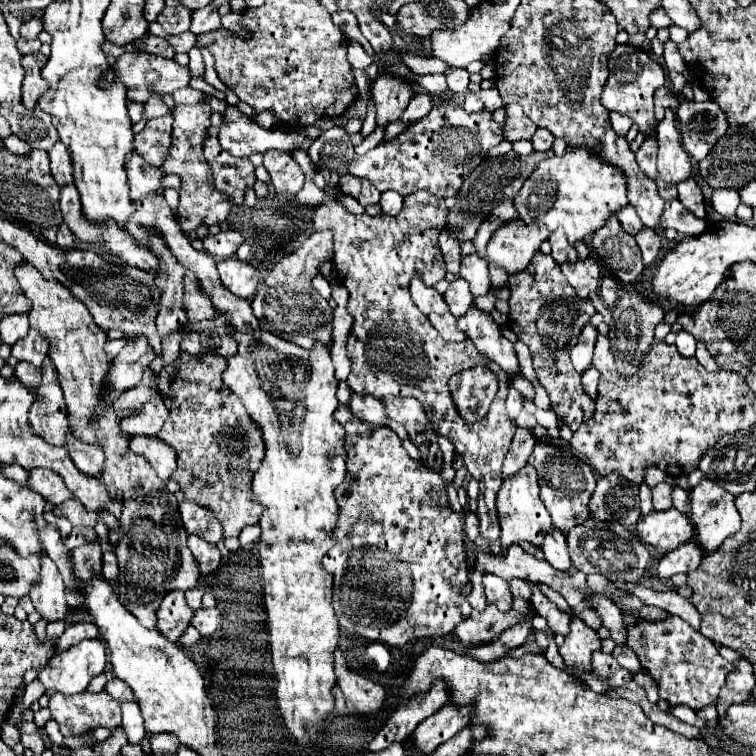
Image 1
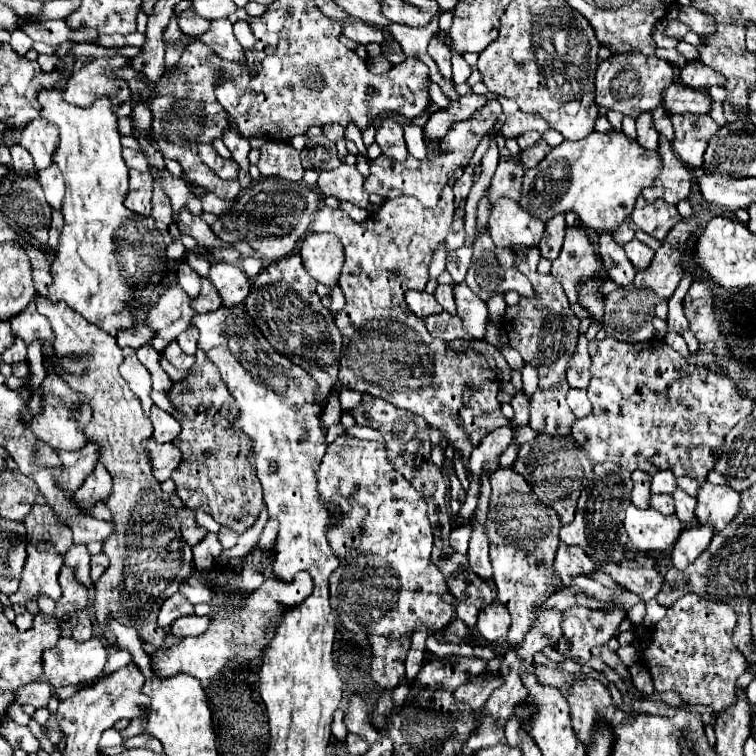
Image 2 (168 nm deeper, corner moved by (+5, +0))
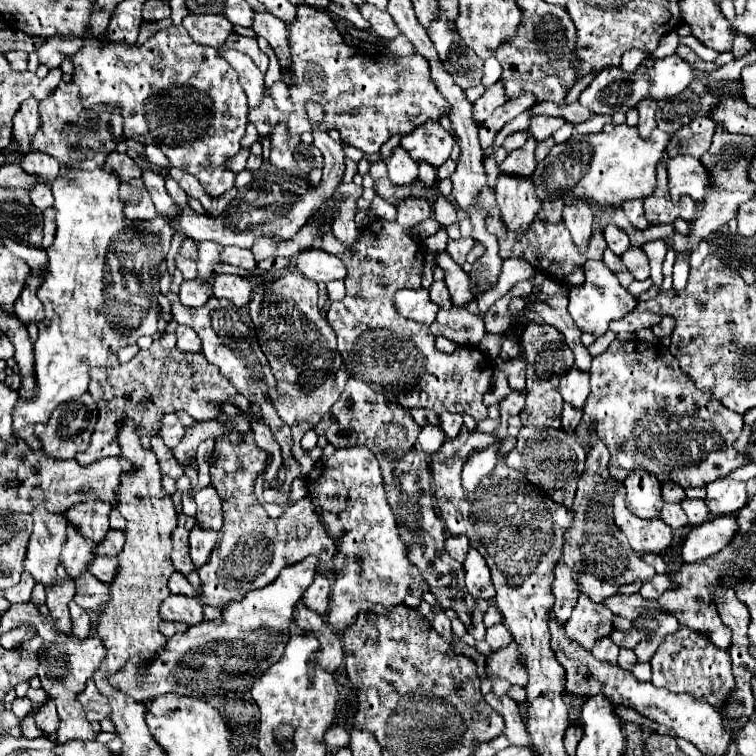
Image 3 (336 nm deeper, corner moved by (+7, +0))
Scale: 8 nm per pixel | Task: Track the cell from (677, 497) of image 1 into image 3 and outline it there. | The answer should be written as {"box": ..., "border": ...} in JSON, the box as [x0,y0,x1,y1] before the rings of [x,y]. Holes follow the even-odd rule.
{"box":[681,499,709,525],"border":[[[685,499],[681,503],[681,507],[685,509],[691,525],[701,525],[701,523],[705,523],[709,519],[709,507],[701,499]]]}

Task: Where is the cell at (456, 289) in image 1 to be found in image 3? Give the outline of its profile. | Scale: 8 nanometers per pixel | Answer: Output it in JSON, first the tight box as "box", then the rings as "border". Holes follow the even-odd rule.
{"box":[429,281,451,309],"border":[[[433,281],[433,285],[429,287],[429,297],[433,303],[437,303],[441,309],[451,309],[451,297],[449,297],[449,289],[445,285],[445,281]]]}

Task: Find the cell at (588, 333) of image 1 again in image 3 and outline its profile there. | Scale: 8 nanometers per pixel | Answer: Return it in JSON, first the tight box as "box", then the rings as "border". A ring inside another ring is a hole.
{"box":[559,367,589,411],"border":[[[575,367],[561,379],[559,385],[561,397],[565,403],[573,405],[577,411],[583,411],[589,397],[589,373],[581,373]]]}

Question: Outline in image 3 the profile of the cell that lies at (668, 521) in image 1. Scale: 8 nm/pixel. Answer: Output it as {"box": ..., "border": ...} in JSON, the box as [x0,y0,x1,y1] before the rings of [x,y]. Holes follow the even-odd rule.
{"box":[613,489,673,555],"border":[[[619,489],[613,495],[613,521],[629,539],[631,549],[637,551],[639,555],[661,553],[663,549],[667,549],[671,545],[673,533],[671,533],[669,525],[665,525],[661,519],[645,521],[645,519],[639,519],[637,515],[629,513],[629,509],[625,507],[623,491],[619,491]]]}

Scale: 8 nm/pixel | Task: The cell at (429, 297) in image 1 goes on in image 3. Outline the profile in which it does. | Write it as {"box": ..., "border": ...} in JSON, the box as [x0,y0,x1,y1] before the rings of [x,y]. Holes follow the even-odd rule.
{"box":[395,287,439,325],"border":[[[423,287],[399,289],[395,293],[395,309],[401,317],[413,319],[423,325],[431,325],[439,311],[439,307],[433,301],[429,301],[429,293]]]}

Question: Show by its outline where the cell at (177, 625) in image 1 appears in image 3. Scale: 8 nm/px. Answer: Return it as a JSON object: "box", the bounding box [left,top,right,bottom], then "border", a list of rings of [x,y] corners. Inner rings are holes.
{"box":[161,595,205,625],"border":[[[171,595],[165,601],[165,605],[161,605],[161,617],[167,621],[181,621],[187,625],[195,625],[201,619],[205,619],[199,599],[181,595]]]}

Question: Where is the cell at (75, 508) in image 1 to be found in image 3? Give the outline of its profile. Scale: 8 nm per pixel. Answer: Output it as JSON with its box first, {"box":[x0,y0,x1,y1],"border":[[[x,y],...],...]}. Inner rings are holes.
{"box":[95,529,125,557],"border":[[[109,529],[105,541],[101,541],[101,545],[95,547],[95,553],[97,553],[97,557],[117,557],[121,553],[123,545],[125,545],[125,535],[121,531]]]}

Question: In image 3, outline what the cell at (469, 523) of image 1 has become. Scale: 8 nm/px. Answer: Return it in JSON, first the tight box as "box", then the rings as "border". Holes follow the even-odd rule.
{"box":[445,537,469,563],"border":[[[449,537],[447,541],[445,541],[445,547],[447,547],[447,553],[455,559],[455,561],[459,561],[459,563],[463,563],[465,561],[465,557],[467,557],[467,551],[469,551],[469,539],[467,537]]]}

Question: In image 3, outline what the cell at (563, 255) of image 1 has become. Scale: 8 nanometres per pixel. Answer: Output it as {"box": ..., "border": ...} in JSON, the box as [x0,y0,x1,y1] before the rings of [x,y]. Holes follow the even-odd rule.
{"box":[539,198,563,221],"border":[[[560,198],[547,199],[542,202],[539,217],[545,217],[547,221],[559,221],[561,209],[563,209],[563,201]]]}

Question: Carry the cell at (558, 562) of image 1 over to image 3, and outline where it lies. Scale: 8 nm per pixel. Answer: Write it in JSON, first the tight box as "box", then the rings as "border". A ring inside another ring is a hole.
{"box":[575,573,619,603],"border":[[[575,573],[575,581],[581,585],[581,591],[583,591],[587,597],[591,597],[595,603],[603,603],[607,597],[619,593],[619,587],[617,587],[617,585],[605,583],[605,581],[601,581],[601,579],[593,577],[591,573],[587,573],[587,575]]]}

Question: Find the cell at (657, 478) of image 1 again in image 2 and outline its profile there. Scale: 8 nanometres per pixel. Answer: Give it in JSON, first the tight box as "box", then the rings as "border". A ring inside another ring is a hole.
{"box":[651,471,677,493],"border":[[[657,471],[651,477],[651,493],[673,493],[675,489],[677,489],[677,483],[671,471]]]}

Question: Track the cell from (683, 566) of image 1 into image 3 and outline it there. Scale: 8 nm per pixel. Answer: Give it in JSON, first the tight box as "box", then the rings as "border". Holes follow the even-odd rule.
{"box":[683,515,739,563],"border":[[[733,515],[715,517],[699,527],[693,527],[683,543],[683,561],[697,563],[719,553],[733,541],[735,533],[739,531],[737,527],[739,525]]]}

